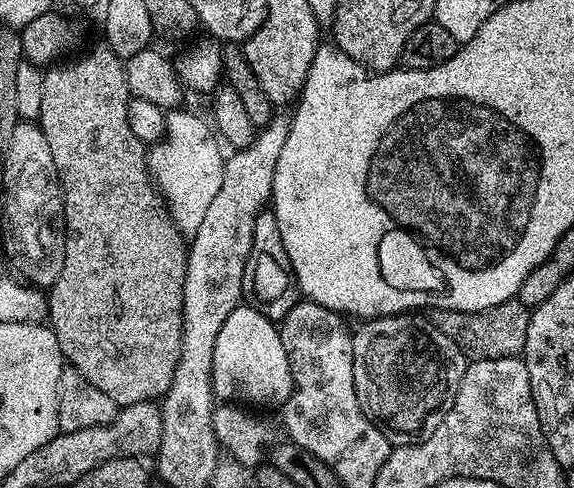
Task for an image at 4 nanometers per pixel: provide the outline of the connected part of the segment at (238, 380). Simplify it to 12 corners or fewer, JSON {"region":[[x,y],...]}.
{"region":[[239,305],[211,357],[218,400],[284,407],[293,392],[278,324]]}

